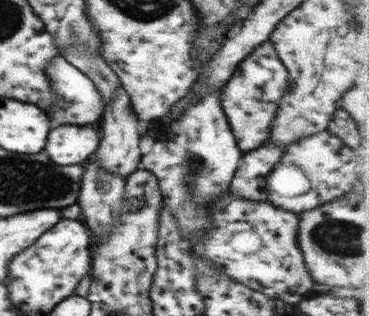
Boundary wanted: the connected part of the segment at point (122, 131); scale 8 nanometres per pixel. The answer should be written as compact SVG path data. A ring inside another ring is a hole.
M119 87L115 96L106 103L102 116L102 139L94 156L97 164L105 171L111 171L120 177L128 177L140 167L140 134L137 125L140 123L138 114L133 110L131 99L123 87Z

